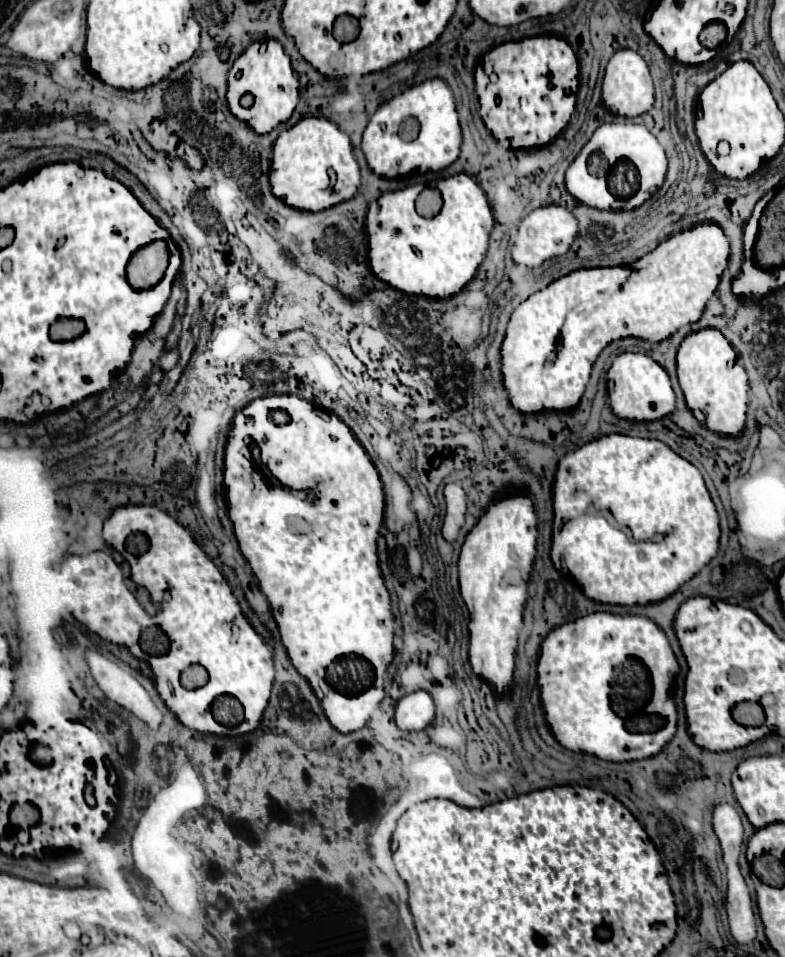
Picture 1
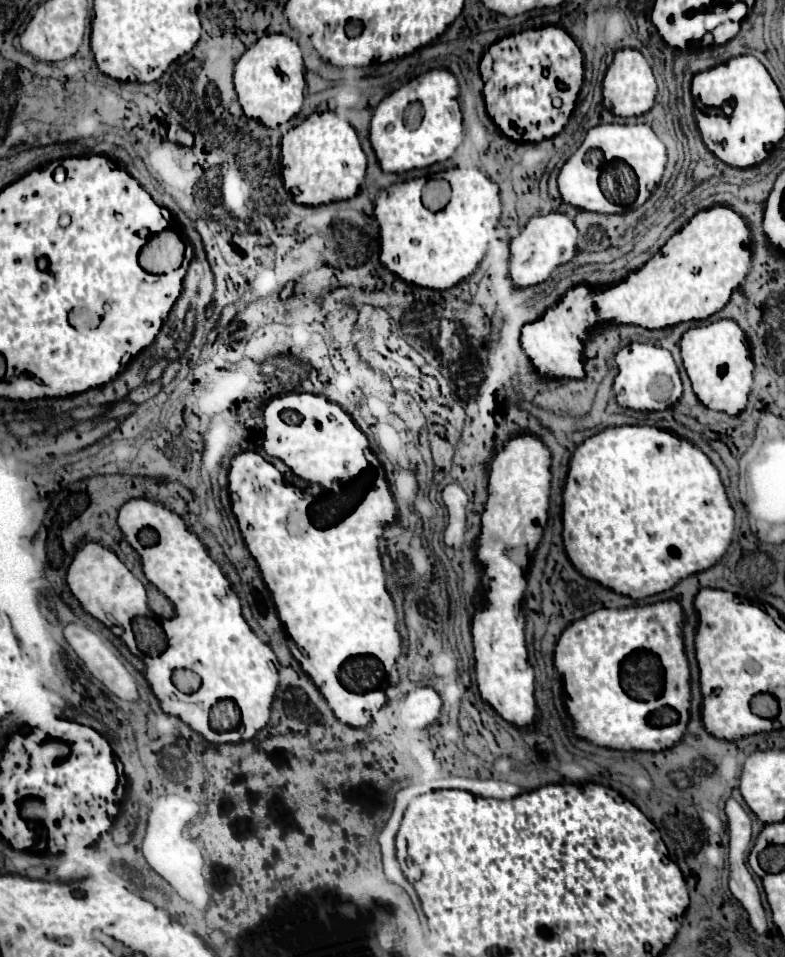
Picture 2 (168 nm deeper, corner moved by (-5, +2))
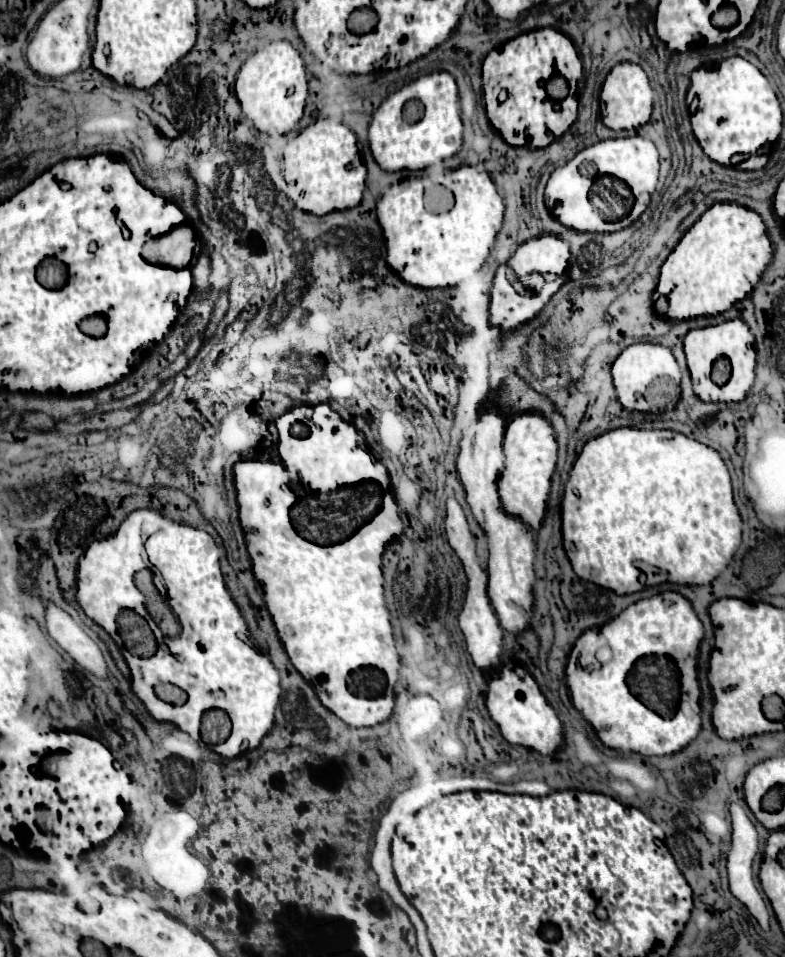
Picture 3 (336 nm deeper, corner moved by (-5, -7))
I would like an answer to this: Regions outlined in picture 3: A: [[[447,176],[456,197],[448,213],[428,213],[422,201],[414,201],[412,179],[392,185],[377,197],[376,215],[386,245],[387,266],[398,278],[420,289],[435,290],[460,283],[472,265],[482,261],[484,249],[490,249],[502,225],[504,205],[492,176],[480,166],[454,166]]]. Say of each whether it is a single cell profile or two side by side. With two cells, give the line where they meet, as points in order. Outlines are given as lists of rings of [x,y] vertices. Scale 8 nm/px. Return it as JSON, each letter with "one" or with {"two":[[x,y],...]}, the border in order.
{"A":"one"}

